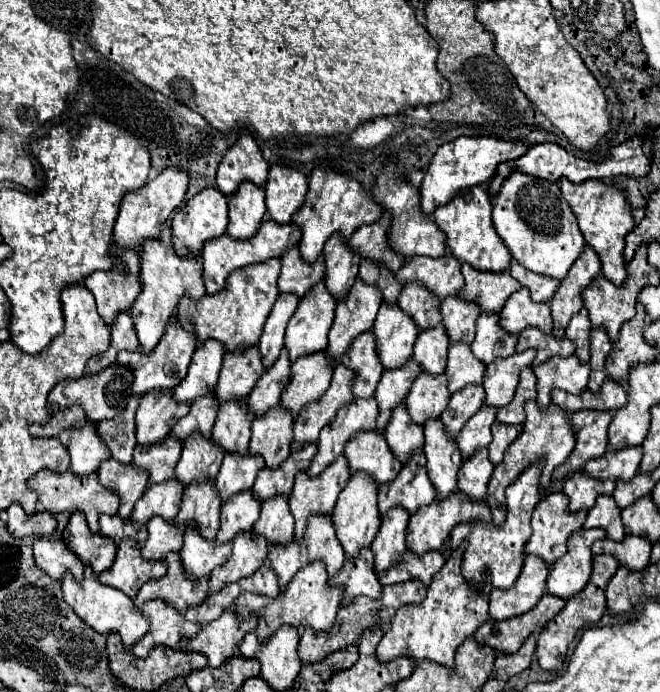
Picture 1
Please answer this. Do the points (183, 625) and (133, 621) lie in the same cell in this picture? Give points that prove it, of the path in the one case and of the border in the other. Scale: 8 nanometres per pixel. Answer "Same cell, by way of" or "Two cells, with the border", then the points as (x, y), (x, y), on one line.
Two cells, with the border (131, 651), (132, 647), (142, 637), (146, 636), (150, 626), (150, 622), (142, 615), (139, 608)

